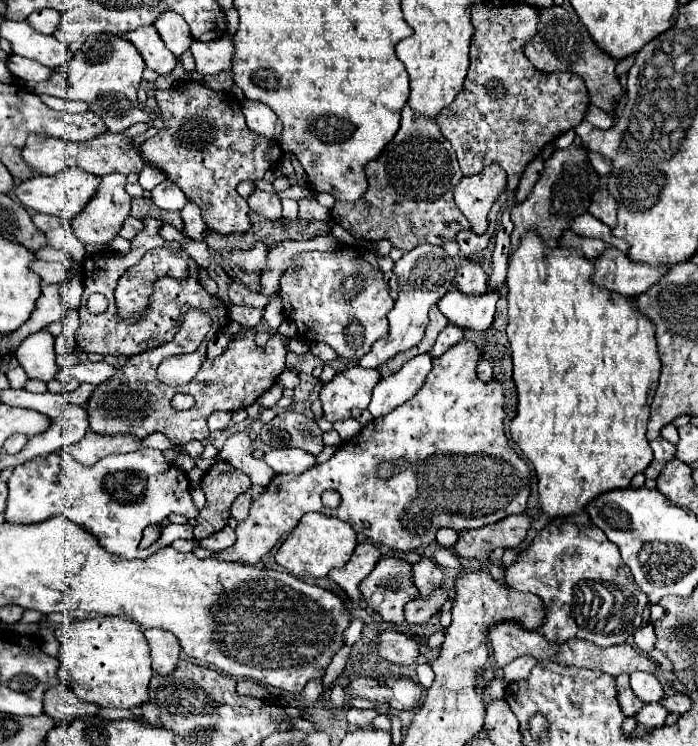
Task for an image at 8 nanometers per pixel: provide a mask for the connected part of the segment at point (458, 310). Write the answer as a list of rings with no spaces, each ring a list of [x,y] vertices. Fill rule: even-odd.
[[[452,288],[450,292],[446,292],[446,296],[442,296],[438,308],[452,324],[460,328],[486,330],[492,324],[496,302],[504,292],[506,288],[490,290],[482,296],[466,296],[464,292],[458,292],[458,288]]]

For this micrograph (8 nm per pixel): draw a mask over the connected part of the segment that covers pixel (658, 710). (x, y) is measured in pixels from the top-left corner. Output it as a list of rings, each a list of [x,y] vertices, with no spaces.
[[[658,702],[658,704],[646,704],[646,706],[636,714],[638,722],[640,722],[640,724],[646,724],[646,726],[650,726],[650,728],[664,726],[666,716],[668,716],[668,712],[666,712],[666,708],[662,708],[660,702]]]

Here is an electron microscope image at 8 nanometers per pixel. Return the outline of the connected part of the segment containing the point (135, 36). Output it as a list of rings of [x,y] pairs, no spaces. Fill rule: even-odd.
[[[142,26],[132,32],[120,34],[120,38],[132,42],[140,56],[146,62],[146,68],[158,72],[158,74],[170,74],[174,66],[178,64],[178,58],[164,46],[162,38],[158,36],[154,26]]]

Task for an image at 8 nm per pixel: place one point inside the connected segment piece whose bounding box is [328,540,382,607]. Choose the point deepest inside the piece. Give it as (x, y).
(366, 556)

